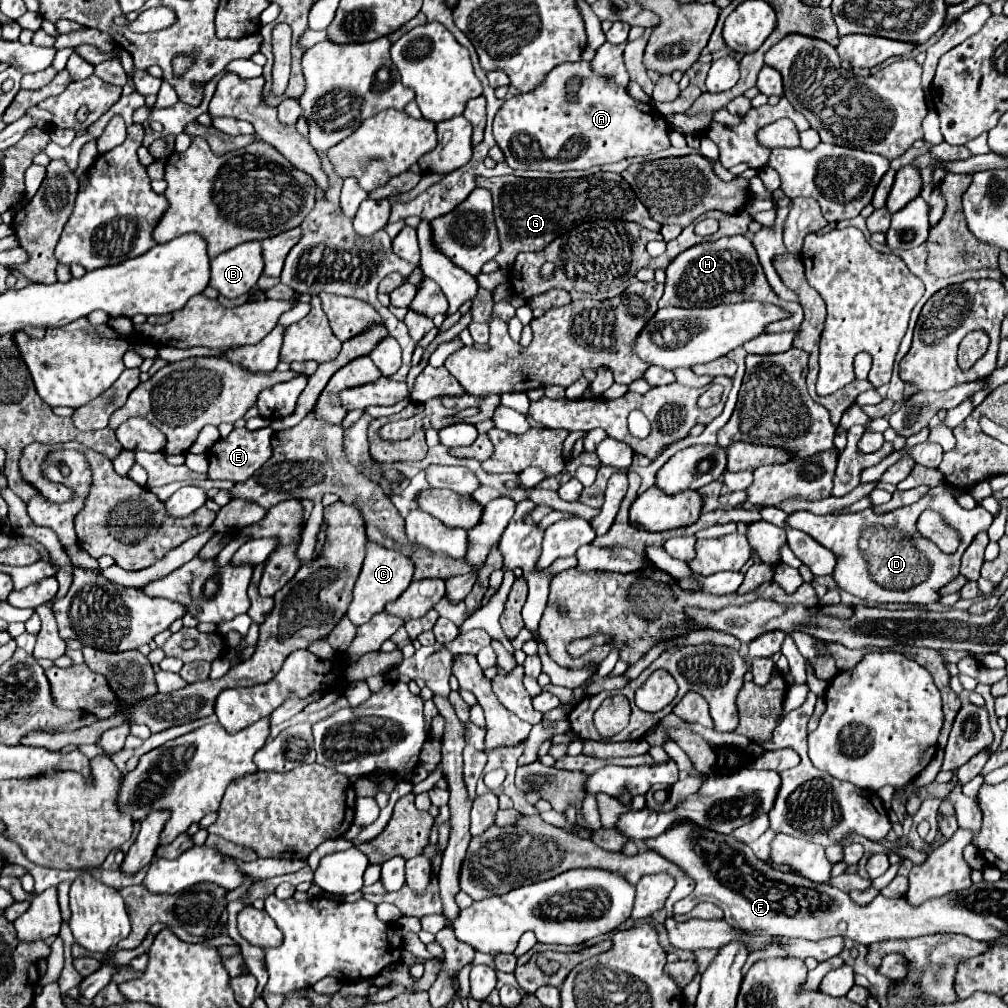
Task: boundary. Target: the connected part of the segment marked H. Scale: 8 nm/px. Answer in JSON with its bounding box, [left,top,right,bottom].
[659,235,803,333]

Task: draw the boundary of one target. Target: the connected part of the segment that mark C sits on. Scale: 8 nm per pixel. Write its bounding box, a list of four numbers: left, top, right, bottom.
[347,541,413,627]

